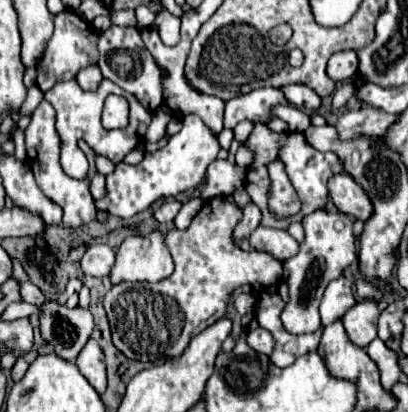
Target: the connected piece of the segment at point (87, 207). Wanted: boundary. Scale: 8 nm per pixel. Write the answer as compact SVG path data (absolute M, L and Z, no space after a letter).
M43 100L35 112L31 114L31 124L27 126L25 130L25 148L35 148L29 152L29 164L31 164L31 170L35 174L35 180L37 180L37 186L43 190L43 194L47 198L51 198L53 202L57 202L61 208L63 208L63 226L67 228L77 228L77 226L83 226L83 224L89 224L91 220L95 220L95 204L93 204L93 196L89 192L89 178L93 178L93 174L97 172L95 170L95 152L81 140L79 142L79 148L83 148L83 154L87 156L89 160L89 166L91 166L91 172L87 174L87 178L83 180L75 180L71 176L67 176L59 164L59 134L55 130L55 110L53 106Z

